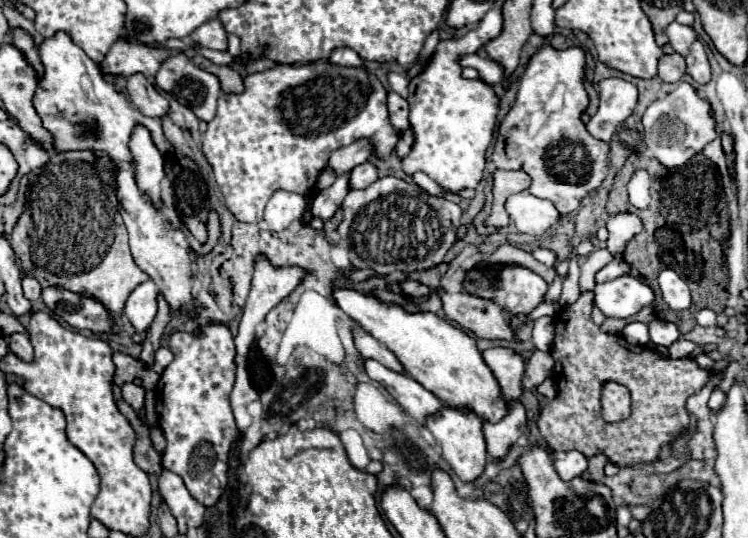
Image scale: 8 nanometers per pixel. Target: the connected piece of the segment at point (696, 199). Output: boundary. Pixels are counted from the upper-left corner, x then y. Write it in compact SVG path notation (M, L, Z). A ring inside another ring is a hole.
M702 153L694 155L684 167L670 171L658 161L652 161L648 163L648 173L652 177L654 199L650 209L640 213L642 231L628 241L624 249L624 259L632 265L638 279L654 289L656 317L672 321L682 333L688 333L696 325L696 313L700 309L708 307L716 313L722 313L726 307L728 271L722 261L722 237L728 233L730 209L724 201L724 189L718 169ZM666 267L674 269L682 279L688 281L692 289L692 307L688 311L672 311L666 301L662 301L658 273Z

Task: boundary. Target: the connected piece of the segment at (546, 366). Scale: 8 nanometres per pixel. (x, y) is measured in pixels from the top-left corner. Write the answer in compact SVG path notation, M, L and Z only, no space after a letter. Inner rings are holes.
M536 350L526 362L522 385L524 385L526 389L530 389L530 391L536 389L544 379L552 376L554 364L550 352Z

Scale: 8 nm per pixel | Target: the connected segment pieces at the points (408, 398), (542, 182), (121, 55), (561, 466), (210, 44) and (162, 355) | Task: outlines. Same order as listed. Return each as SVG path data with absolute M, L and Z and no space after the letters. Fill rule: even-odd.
M364 359L366 373L372 381L378 381L398 405L402 405L418 423L424 423L426 415L432 415L442 409L442 401L418 381L404 373L396 373L374 359Z
M546 45L538 49L520 79L514 107L500 123L492 155L498 169L526 171L532 179L528 191L536 197L550 199L560 215L576 211L582 199L602 185L610 165L610 145L594 139L580 121L580 115L588 107L588 95L582 79L584 51L580 47L556 51ZM578 143L586 149L586 157L574 161Z
M116 41L100 63L102 71L114 77L130 77L142 73L148 81L154 81L154 75L162 61L170 57L168 49L150 49L146 45L136 45L128 41Z
M568 451L554 459L554 469L562 481L572 481L574 477L582 475L588 467L588 459L580 451Z
M210 19L210 21L202 23L196 31L190 33L192 43L196 43L200 47L216 49L216 51L226 51L226 47L228 47L226 37L228 37L228 33L224 31L224 27L220 25L218 19Z
M160 347L160 349L156 351L156 359L154 359L152 369L154 369L156 373L162 373L162 371L170 365L170 361L172 361L172 351L170 351L168 347Z

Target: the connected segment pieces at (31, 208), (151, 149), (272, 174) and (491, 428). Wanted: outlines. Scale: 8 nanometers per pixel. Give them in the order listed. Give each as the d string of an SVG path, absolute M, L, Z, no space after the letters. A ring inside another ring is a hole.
M66 151L50 157L42 171L28 175L30 189L26 193L26 209L12 233L12 249L20 259L26 277L34 277L42 287L60 287L82 297L98 299L112 315L122 313L128 295L148 279L134 263L128 247L128 231L118 215L116 201L116 163L100 151Z
M138 125L130 139L130 151L134 155L134 173L140 189L150 197L150 201L156 207L162 207L160 203L160 191L162 191L162 179L164 179L164 157L156 149L148 129Z
M330 61L276 65L274 69L246 75L244 87L244 93L240 95L222 93L218 97L218 113L202 135L202 153L212 165L226 207L238 221L262 221L266 201L278 189L308 195L316 187L320 171L328 165L330 153L350 145L356 137L372 137L372 141L376 141L374 153L378 157L388 157L396 147L398 133L388 121L386 89L376 75L368 75L364 67L340 67Z
M506 399L508 413L498 423L484 421L482 431L492 459L502 459L508 453L508 447L514 445L520 435L526 431L526 409L520 401Z

